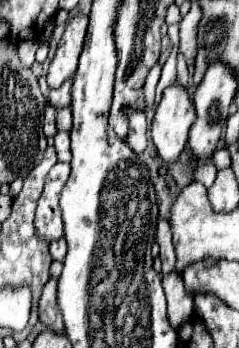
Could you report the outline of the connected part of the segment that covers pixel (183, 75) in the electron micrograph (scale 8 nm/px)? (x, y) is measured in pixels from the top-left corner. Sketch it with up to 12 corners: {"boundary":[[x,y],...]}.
{"boundary":[[181,53],[177,55],[176,84],[189,86],[187,62]]}

